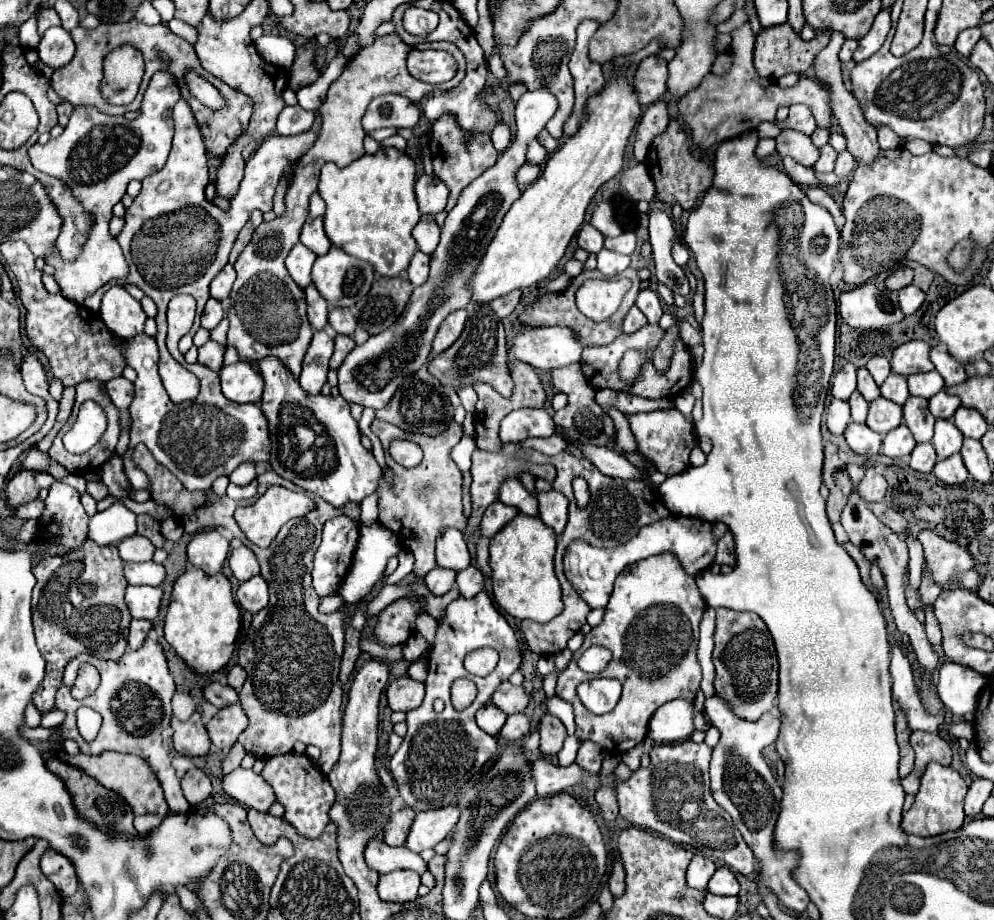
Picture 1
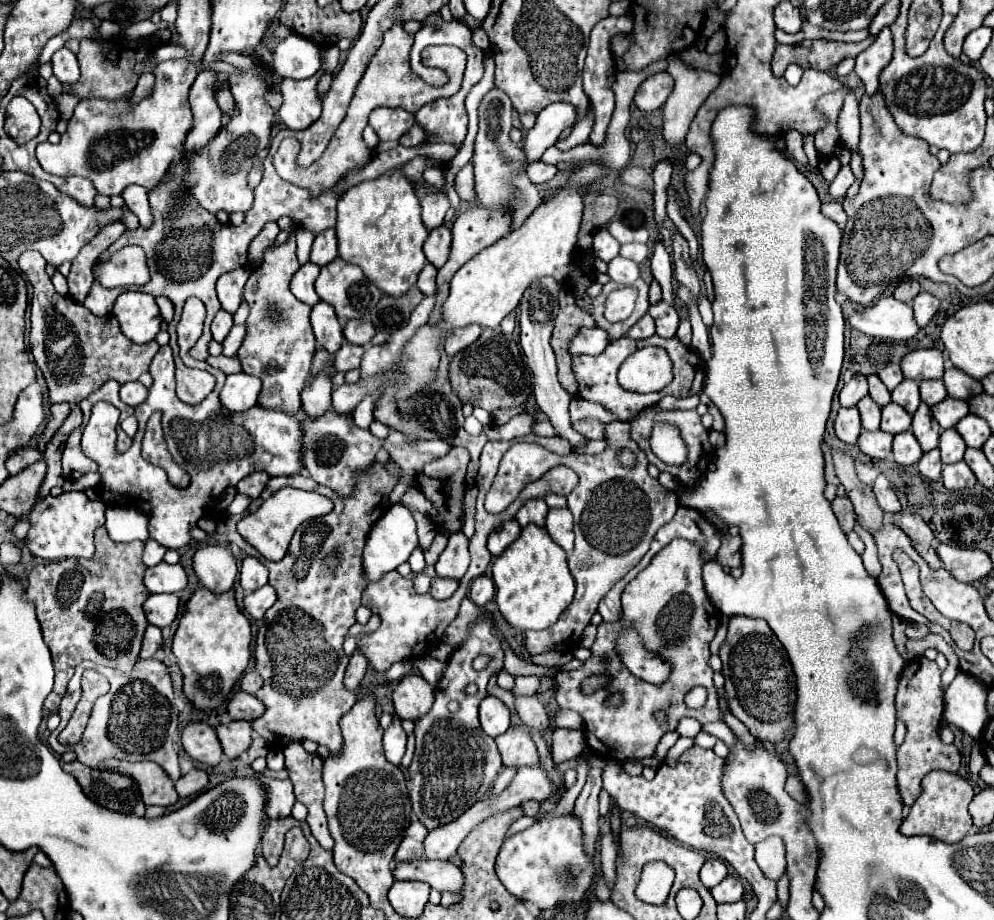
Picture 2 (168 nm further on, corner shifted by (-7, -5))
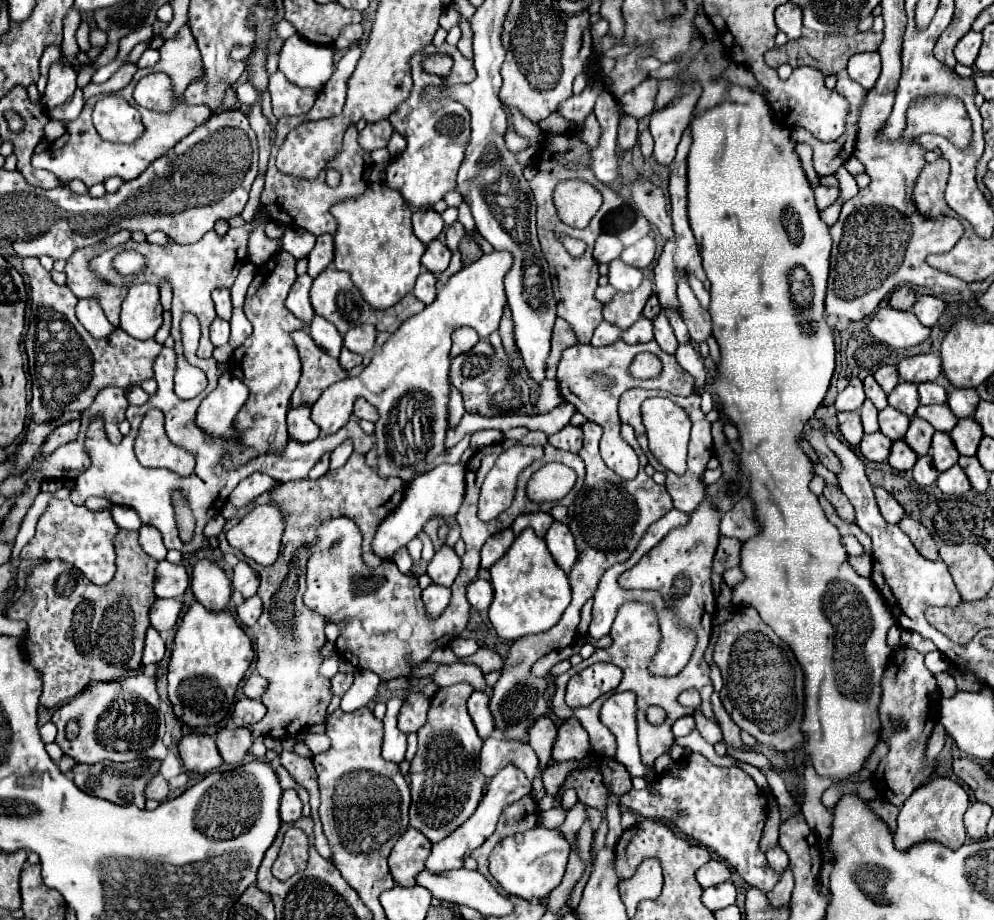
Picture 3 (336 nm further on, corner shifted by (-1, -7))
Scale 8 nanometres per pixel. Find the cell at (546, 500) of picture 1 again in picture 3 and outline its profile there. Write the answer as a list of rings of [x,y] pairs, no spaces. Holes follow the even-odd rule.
[[[554,521],[544,539],[546,539],[546,545],[548,545],[552,557],[556,559],[556,563],[568,573],[572,567],[572,561],[576,561],[576,557],[578,557],[574,537],[572,537],[568,525]]]

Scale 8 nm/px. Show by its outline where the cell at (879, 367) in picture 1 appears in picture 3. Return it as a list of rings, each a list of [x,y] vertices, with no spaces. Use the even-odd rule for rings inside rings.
[[[886,365],[886,367],[880,367],[876,373],[874,373],[874,379],[878,381],[878,385],[890,393],[896,385],[898,385],[898,371],[894,365]]]

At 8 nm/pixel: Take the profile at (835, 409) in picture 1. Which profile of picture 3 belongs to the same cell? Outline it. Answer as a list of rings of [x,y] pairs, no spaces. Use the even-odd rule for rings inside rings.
[[[838,413],[838,427],[842,437],[856,447],[864,435],[862,431],[862,423],[860,423],[860,415],[858,413]]]

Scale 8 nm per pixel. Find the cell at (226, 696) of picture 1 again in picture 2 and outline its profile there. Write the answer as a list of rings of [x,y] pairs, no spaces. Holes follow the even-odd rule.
[[[238,691],[234,693],[234,697],[228,703],[228,715],[232,719],[242,719],[242,721],[254,721],[260,717],[260,713],[264,713],[266,707],[262,705],[262,701],[258,701],[254,695]]]

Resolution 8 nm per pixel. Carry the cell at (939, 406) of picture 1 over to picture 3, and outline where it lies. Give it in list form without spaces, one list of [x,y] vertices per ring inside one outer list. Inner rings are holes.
[[[946,403],[944,405],[920,405],[916,409],[916,415],[926,419],[936,431],[944,431],[944,433],[950,433],[958,421]]]

